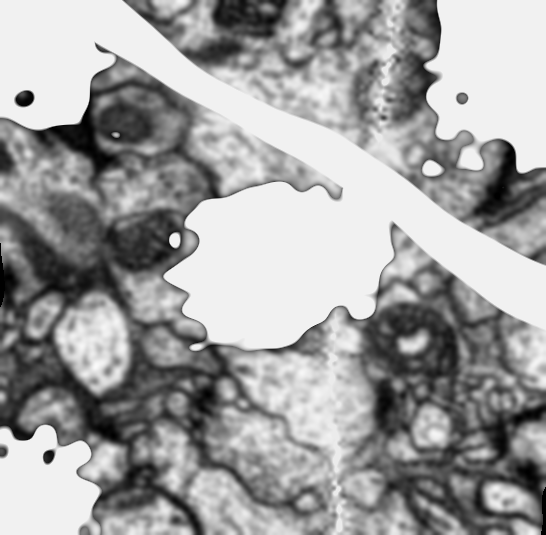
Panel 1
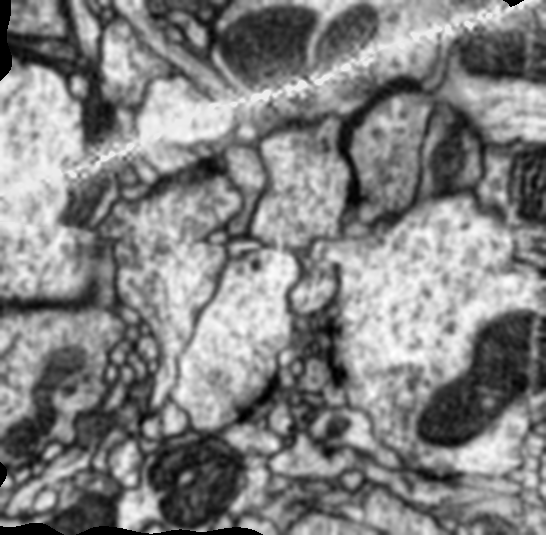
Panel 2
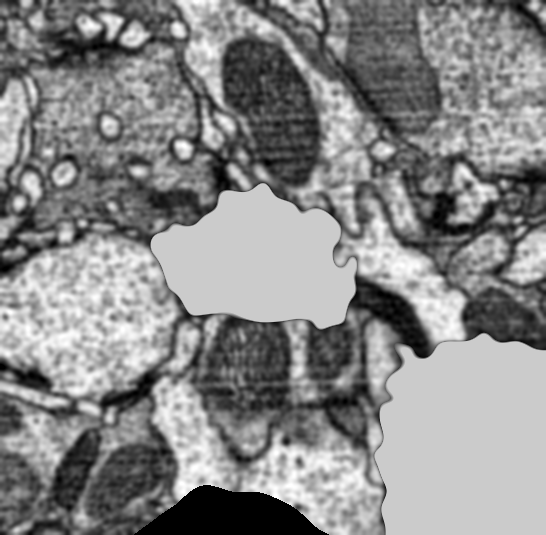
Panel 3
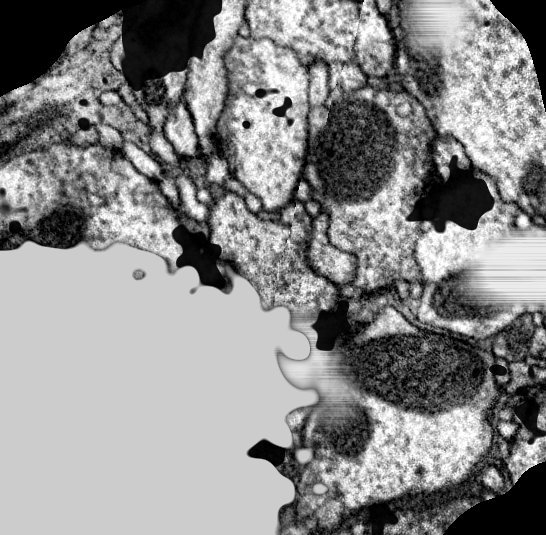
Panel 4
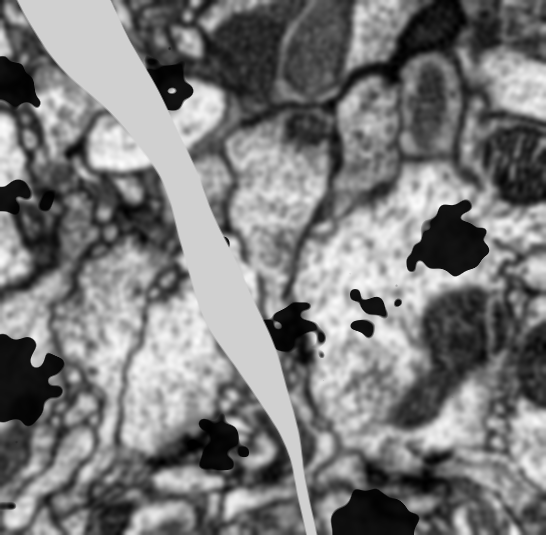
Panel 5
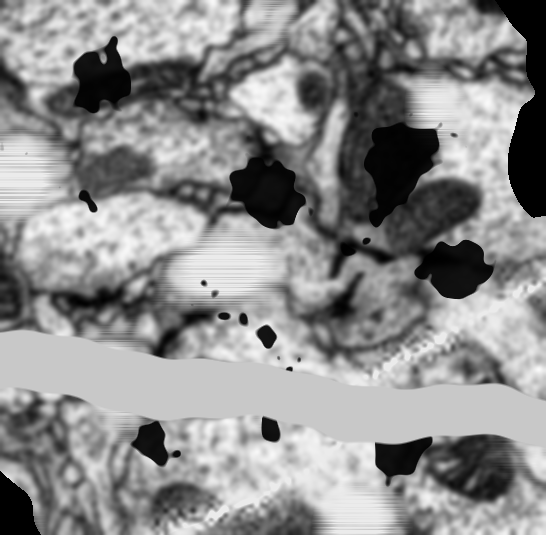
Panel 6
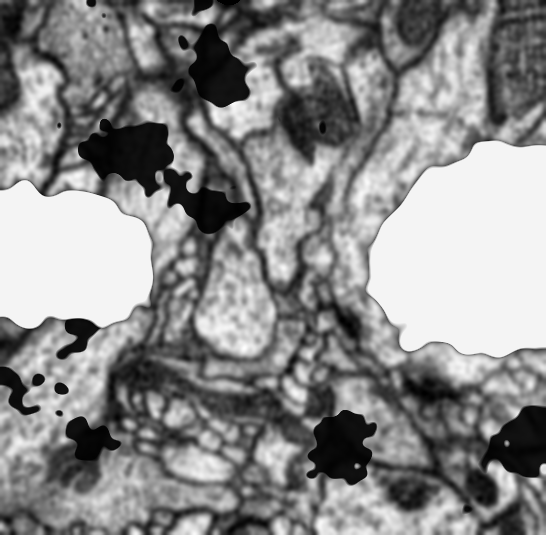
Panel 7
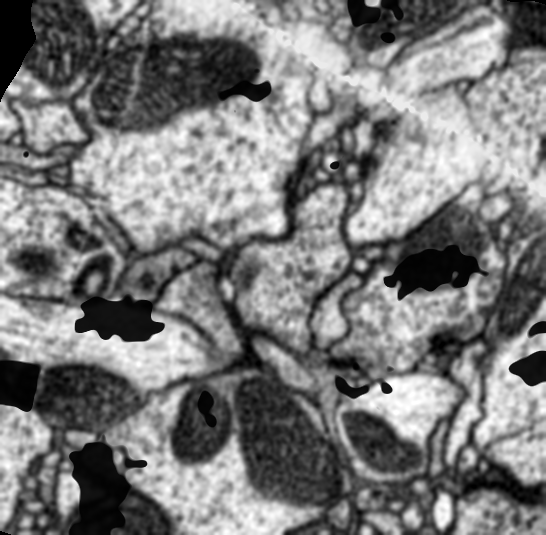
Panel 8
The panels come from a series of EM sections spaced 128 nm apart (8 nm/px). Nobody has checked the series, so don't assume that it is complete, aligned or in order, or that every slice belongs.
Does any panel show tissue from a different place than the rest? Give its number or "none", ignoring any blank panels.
3

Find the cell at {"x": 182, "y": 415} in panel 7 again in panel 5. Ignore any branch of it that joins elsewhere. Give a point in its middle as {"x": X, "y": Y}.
{"x": 74, "y": 449}

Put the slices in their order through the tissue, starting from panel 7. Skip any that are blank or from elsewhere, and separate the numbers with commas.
7, 1, 5, 2, 6, 8, 4

